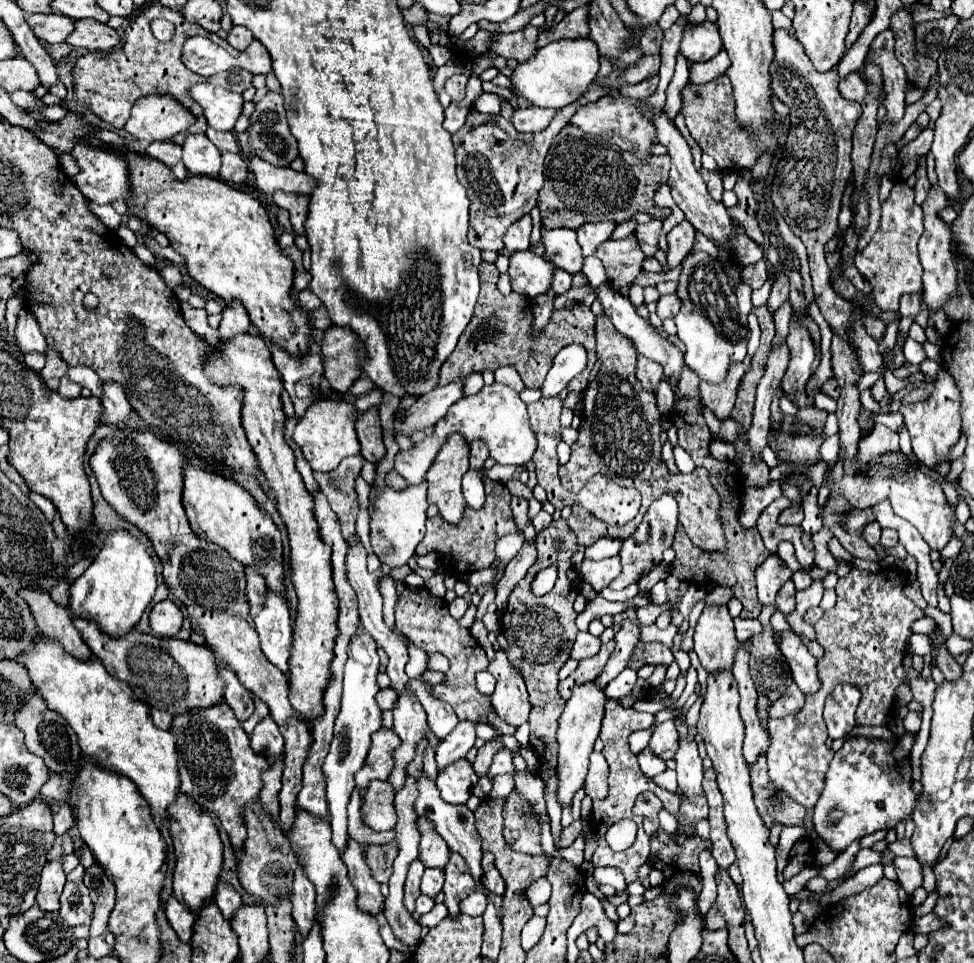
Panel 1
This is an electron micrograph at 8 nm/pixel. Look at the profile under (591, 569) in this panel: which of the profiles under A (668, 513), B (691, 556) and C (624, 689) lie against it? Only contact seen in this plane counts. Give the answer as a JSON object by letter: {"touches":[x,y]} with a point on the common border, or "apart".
{"A":{"touches":[620,570]},"B":"apart","C":"apart"}

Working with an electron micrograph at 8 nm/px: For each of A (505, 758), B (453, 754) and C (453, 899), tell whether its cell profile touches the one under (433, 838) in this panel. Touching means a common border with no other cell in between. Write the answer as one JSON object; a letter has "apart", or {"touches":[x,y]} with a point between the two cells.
{"A":"apart","B":"apart","C":{"touches":[447,861]}}

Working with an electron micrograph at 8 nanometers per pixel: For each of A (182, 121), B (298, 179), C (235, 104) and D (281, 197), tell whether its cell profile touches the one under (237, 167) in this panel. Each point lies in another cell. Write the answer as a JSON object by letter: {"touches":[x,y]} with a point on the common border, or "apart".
{"A":"apart","B":{"touches":[248,167]},"C":"apart","D":"apart"}

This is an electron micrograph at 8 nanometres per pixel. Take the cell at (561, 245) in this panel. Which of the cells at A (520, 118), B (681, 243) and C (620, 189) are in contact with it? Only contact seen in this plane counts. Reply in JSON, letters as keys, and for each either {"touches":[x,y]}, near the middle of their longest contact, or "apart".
{"A":"apart","B":"apart","C":{"touches":[559,226]}}

